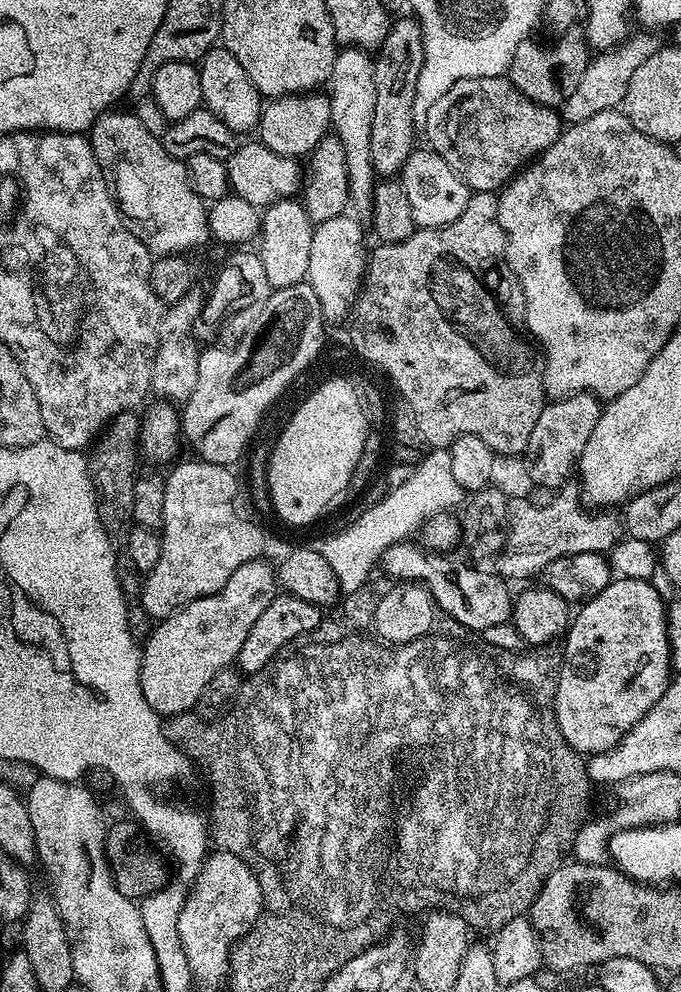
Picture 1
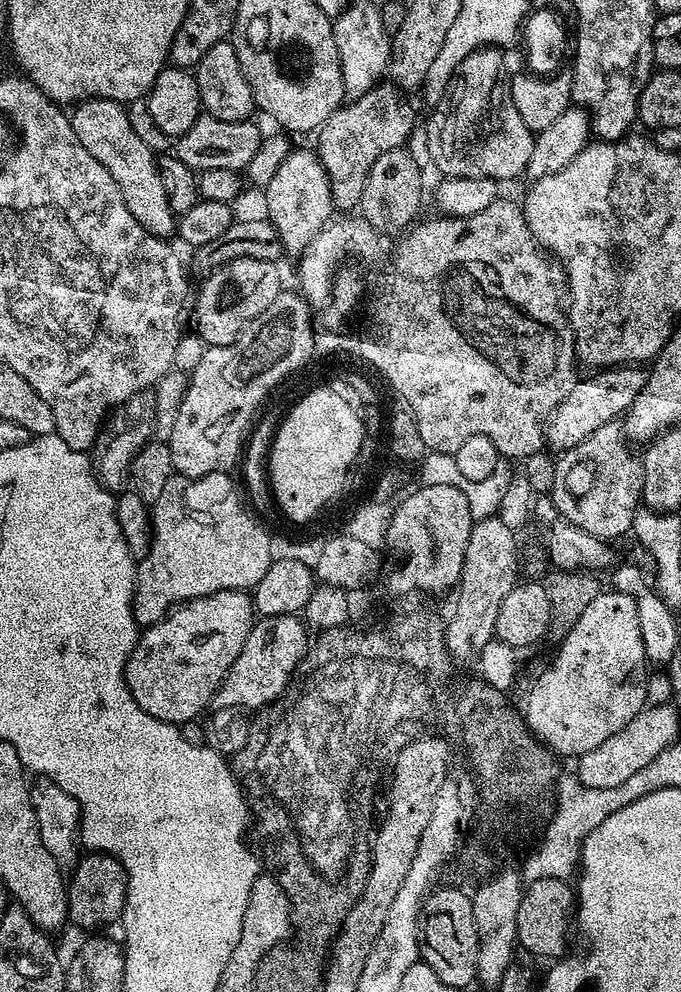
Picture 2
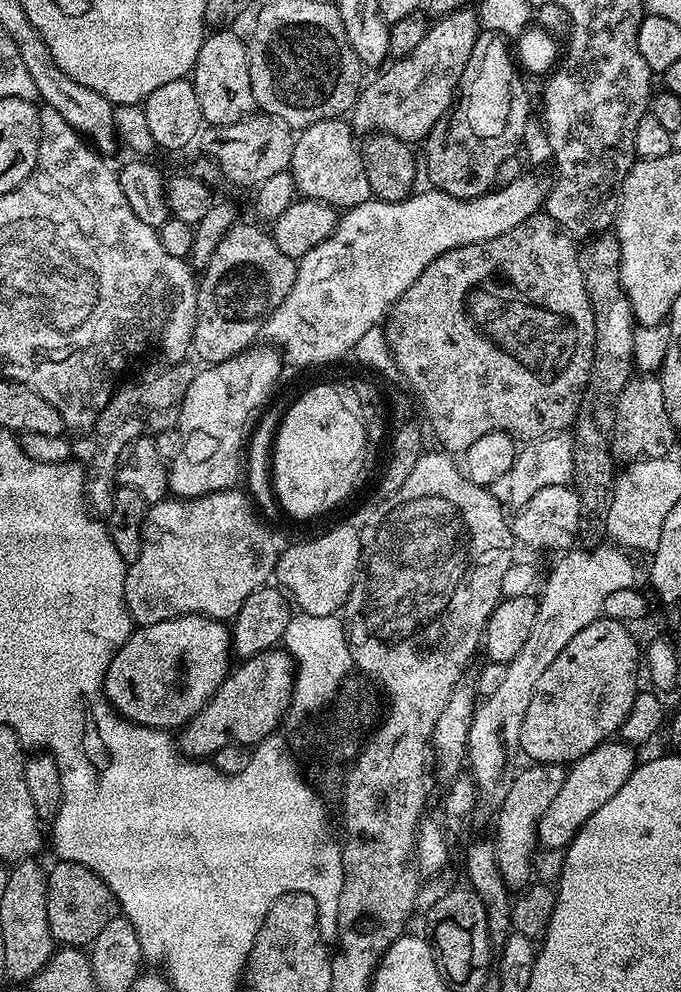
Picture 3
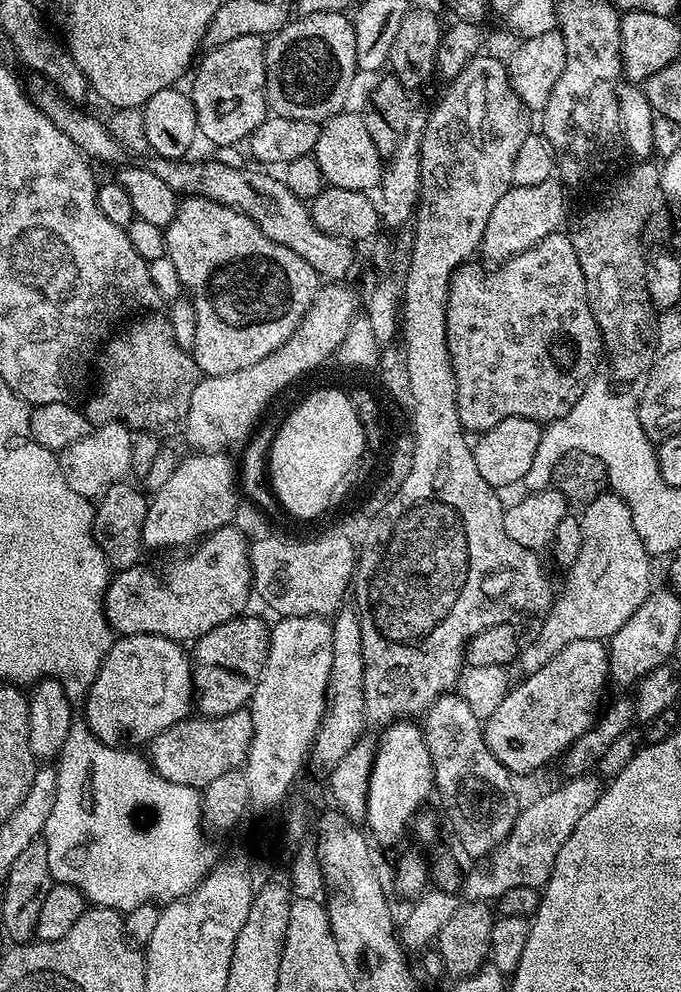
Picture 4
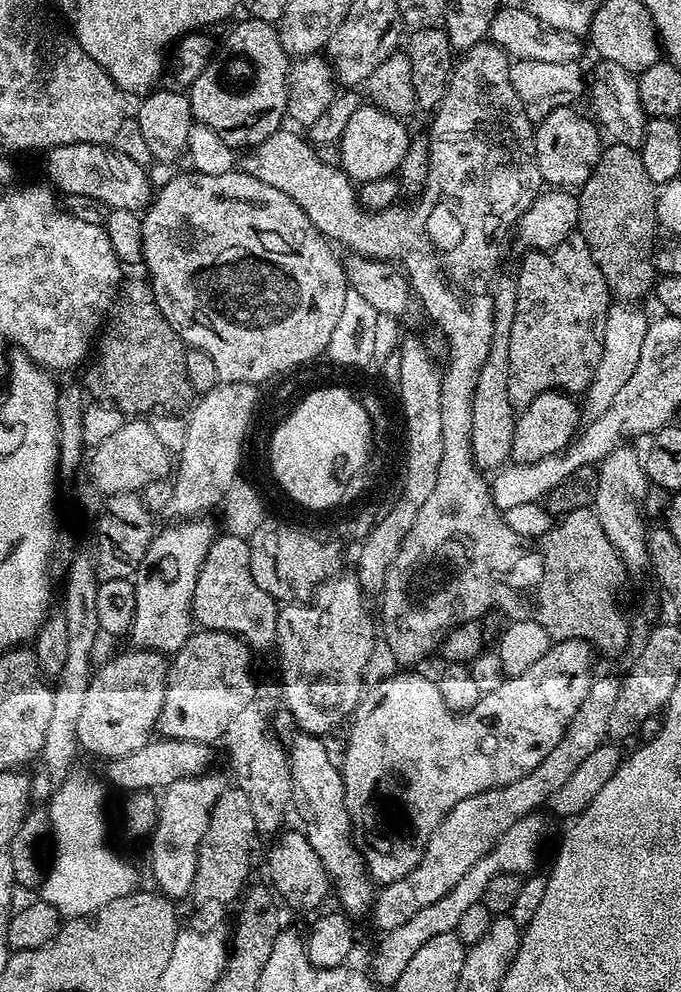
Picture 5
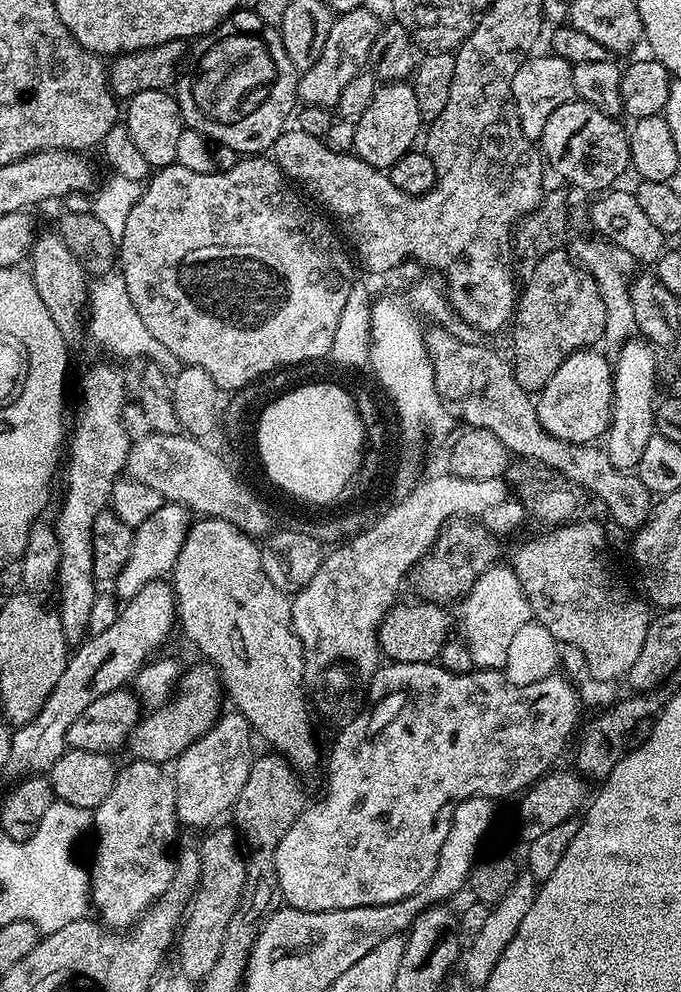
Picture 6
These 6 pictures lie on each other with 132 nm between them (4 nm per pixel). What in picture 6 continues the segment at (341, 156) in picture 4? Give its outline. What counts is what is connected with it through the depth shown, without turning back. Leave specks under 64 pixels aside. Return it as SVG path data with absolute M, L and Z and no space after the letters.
M408 82L395 84L381 83L374 94L374 102L366 106L364 113L355 121L354 146L352 152L362 162L378 170L392 167L402 154L413 151L416 135L420 132L422 121L418 110L418 99L413 85Z

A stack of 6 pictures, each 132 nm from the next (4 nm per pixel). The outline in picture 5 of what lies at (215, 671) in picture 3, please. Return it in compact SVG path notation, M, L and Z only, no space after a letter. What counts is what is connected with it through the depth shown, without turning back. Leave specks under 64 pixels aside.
M131 651L102 665L100 673L98 668L89 679L82 718L78 718L78 742L81 749L92 756L116 760L119 756L134 754L134 750L142 750L156 732L170 664L163 652Z

